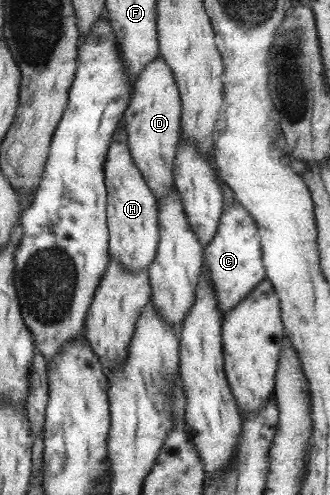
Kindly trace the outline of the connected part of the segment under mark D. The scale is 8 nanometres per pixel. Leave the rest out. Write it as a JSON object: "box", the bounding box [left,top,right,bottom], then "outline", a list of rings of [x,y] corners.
{"box":[124,56,182,200],"outline":[[[159,56],[146,65],[133,86],[131,100],[124,114],[128,148],[134,164],[148,188],[161,200],[171,194],[174,186],[174,161],[180,141],[182,101],[170,67]]]}

